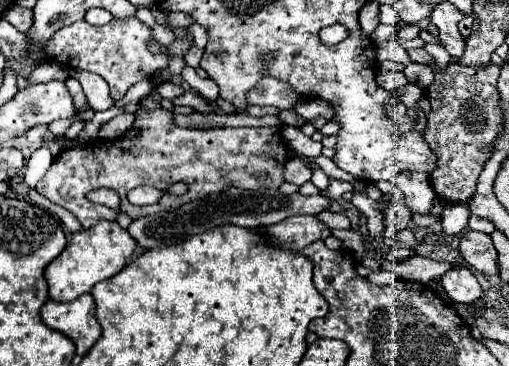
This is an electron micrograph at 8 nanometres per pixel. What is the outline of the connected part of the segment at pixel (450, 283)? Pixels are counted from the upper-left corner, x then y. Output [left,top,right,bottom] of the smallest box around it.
[441,268,481,304]

